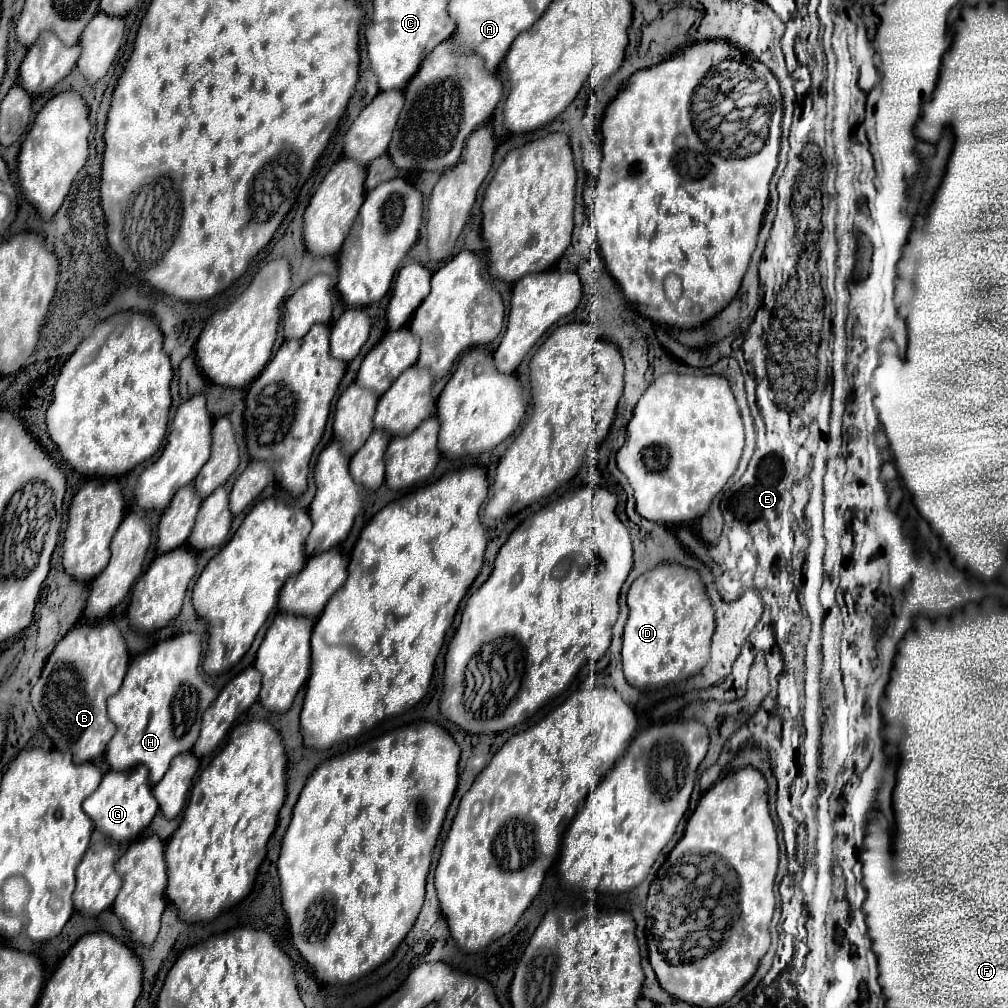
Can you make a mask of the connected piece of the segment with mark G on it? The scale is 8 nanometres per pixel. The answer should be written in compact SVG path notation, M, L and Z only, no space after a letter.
M140 764L124 772L116 772L116 770L106 772L100 786L88 800L84 800L82 808L90 816L94 826L106 836L110 836L112 840L118 840L118 842L136 840L140 832L152 822L158 810L158 802L152 796L152 786L148 780L148 768Z

